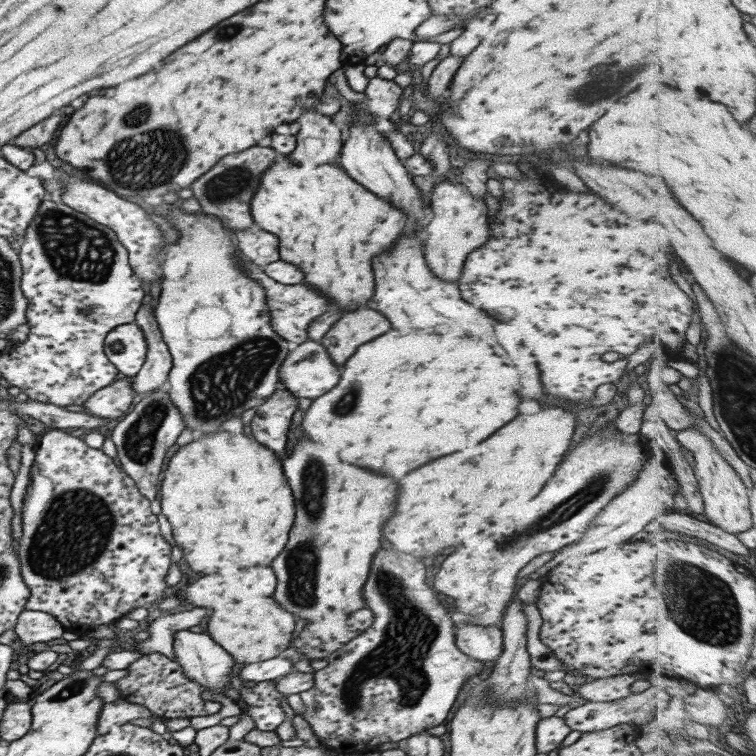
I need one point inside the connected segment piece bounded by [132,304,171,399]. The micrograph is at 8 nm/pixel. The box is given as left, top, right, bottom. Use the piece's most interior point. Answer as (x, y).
(153, 375)

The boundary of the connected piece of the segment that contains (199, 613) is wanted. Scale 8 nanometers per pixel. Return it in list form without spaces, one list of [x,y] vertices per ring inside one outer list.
[[[194,607],[191,610],[158,617],[149,624],[149,628],[146,630],[149,633],[149,638],[139,641],[135,646],[136,651],[142,652],[144,655],[160,653],[170,660],[176,661],[177,658],[173,648],[173,639],[176,632],[200,624],[208,615],[207,608]]]

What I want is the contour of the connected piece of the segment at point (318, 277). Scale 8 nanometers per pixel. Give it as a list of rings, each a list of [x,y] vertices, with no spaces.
[[[284,156],[275,164],[270,170],[265,170],[261,176],[261,184],[250,201],[254,222],[260,228],[278,236],[280,260],[302,268],[304,282],[308,286],[320,290],[334,304],[348,312],[364,308],[366,300],[370,300],[374,294],[372,258],[380,252],[390,250],[390,246],[398,240],[398,234],[402,234],[408,226],[407,216],[390,201],[376,198],[364,186],[354,182],[337,163],[324,166],[294,166],[290,158]]]

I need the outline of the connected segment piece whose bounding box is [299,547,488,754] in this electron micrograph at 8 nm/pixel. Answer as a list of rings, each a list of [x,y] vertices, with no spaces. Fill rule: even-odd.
[[[378,550],[375,554],[376,558],[372,560],[370,575],[366,580],[366,586],[363,586],[363,599],[366,606],[374,613],[373,623],[370,628],[362,632],[357,638],[350,640],[344,647],[327,656],[328,665],[321,670],[314,672],[314,686],[310,691],[299,693],[301,699],[306,705],[305,711],[301,714],[302,718],[309,724],[313,734],[321,740],[321,744],[328,749],[335,750],[340,754],[364,753],[377,750],[384,742],[398,742],[399,740],[408,738],[421,730],[432,728],[442,724],[450,712],[450,708],[454,706],[460,688],[470,676],[476,676],[484,670],[484,666],[488,664],[464,654],[456,647],[456,619],[452,614],[452,608],[449,607],[434,590],[434,588],[426,584],[426,566],[422,562],[418,562],[416,558],[404,554],[404,552],[394,552],[394,550]]]

